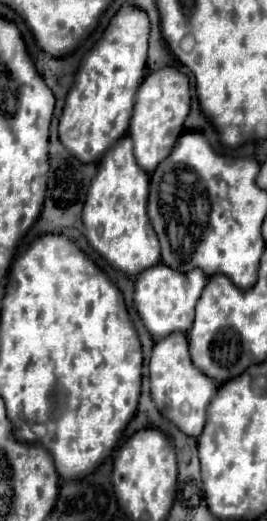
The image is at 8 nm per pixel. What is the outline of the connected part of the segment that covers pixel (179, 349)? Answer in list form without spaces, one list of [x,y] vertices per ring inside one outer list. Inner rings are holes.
[[[169,334],[167,338],[157,340],[153,346],[149,370],[151,370],[151,398],[157,410],[169,422],[173,422],[183,434],[197,438],[203,432],[207,406],[213,394],[217,392],[217,384],[193,366],[187,350],[187,336]]]

